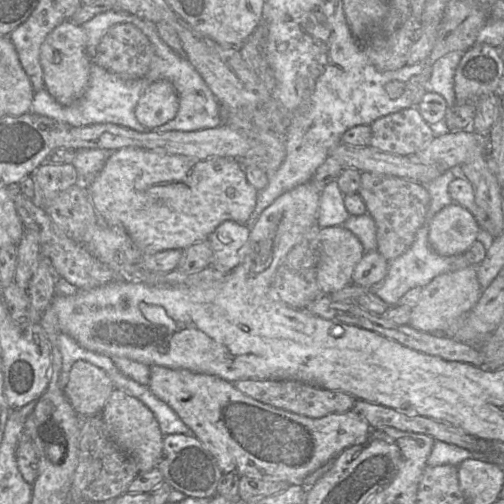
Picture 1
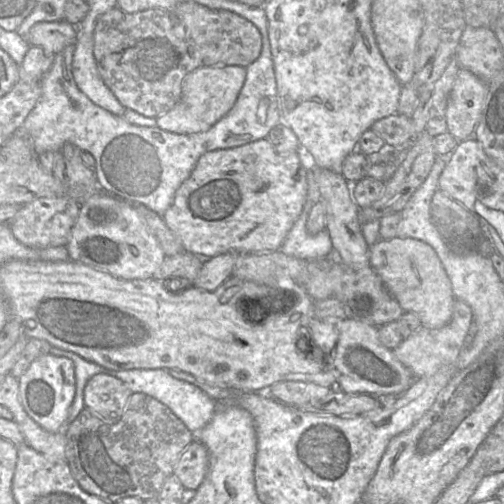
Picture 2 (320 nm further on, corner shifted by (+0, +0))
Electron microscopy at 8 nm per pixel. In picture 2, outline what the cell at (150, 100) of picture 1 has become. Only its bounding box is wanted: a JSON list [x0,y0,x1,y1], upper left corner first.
[156,65,246,134]

